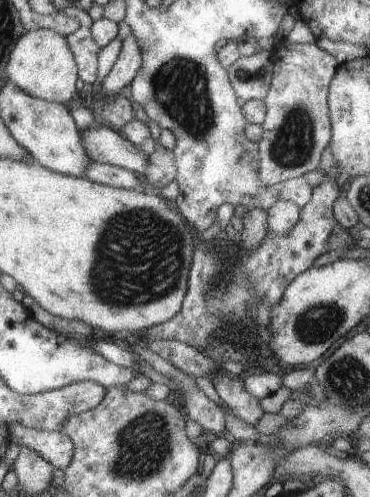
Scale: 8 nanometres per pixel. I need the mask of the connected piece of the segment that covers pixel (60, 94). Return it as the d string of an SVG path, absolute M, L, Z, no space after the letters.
M52 29L26 31L9 54L8 80L30 96L69 106L76 99L77 64L67 38Z

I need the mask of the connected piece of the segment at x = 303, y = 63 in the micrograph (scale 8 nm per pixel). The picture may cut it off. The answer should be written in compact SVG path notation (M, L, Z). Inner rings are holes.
M282 40L274 50L273 77L264 104L263 135L259 141L259 178L266 186L302 177L319 169L320 155L331 141L329 86L339 62L318 45Z

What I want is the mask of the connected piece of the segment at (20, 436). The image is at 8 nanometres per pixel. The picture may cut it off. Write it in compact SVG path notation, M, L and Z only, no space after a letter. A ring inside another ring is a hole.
M22 425L8 426L8 440L37 452L54 468L65 469L73 455L73 442L62 432L39 431Z

